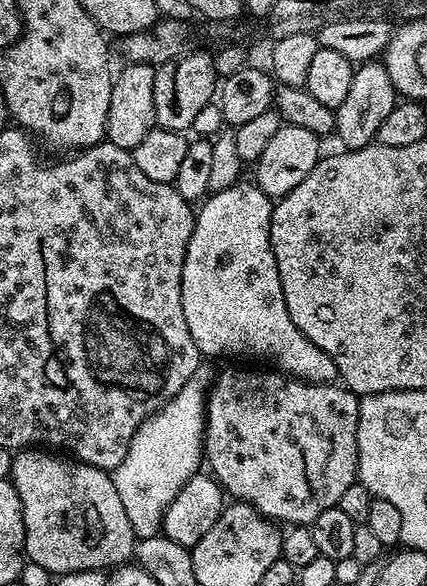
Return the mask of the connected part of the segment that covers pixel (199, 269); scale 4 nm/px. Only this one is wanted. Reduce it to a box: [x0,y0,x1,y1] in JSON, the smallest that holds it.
[181,182,339,384]

